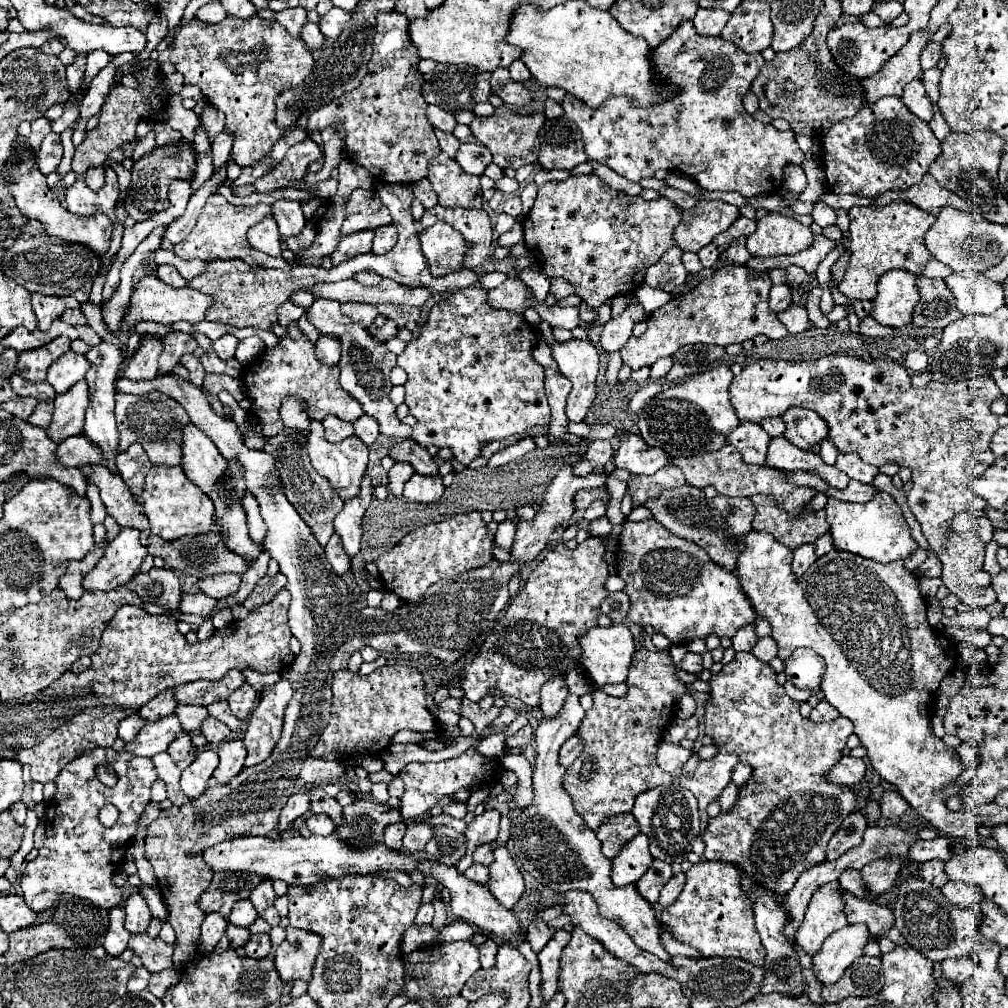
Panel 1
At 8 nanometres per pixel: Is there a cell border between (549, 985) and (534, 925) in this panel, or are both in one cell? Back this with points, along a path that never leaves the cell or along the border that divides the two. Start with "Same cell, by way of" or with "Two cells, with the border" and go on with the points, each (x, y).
Two cells, with the border (537, 954), (539, 954), (545, 948), (545, 945), (547, 945), (547, 943), (549, 943), (549, 941), (553, 938), (555, 930)

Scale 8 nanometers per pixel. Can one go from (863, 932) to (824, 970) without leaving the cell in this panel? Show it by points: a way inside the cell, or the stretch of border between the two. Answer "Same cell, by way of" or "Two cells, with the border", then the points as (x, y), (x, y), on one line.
Same cell, by way of (836, 946)

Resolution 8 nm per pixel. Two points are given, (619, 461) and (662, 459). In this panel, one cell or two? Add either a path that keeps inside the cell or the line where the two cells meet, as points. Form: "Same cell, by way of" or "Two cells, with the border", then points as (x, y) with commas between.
Same cell, by way of (647, 466)

